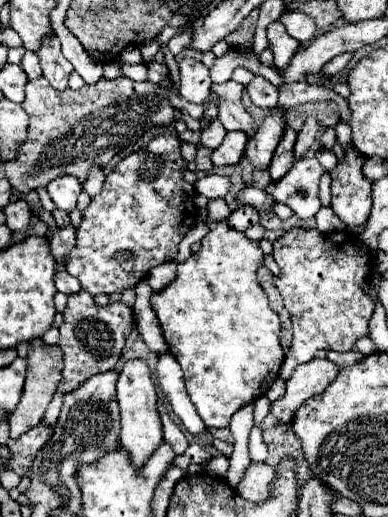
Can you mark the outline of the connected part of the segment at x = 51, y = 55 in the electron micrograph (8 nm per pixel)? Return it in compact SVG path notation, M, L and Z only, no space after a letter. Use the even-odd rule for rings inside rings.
M45 35L41 37L41 45L37 49L39 55L39 63L43 69L43 77L49 79L49 83L63 91L67 87L67 79L73 71L73 65L61 55L61 47L59 47L59 39L55 35Z

